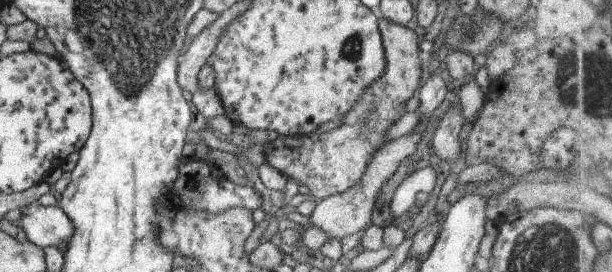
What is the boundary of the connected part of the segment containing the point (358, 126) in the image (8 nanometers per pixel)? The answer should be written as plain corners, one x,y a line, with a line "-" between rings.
377,16
377,27
385,58
382,76
340,118
343,124
329,132
316,131
299,137
278,135
263,150
265,162
286,175
287,179
294,178
298,185
305,184
309,188
309,196
315,202
326,197
335,198
334,194
343,193
360,180
369,156
387,141
384,131
404,113
404,102
414,96
420,86
423,55
419,51
419,41
414,31
382,16

